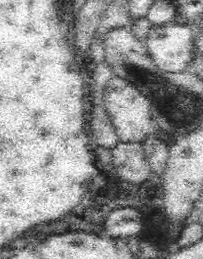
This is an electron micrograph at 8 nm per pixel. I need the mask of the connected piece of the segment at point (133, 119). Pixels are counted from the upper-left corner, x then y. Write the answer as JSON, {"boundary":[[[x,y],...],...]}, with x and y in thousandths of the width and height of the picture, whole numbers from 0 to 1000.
{"boundary":[[[562,290],[507,375],[512,413],[547,448],[596,552],[695,552],[714,525],[768,506],[734,429],[744,398],[650,313]]]}

